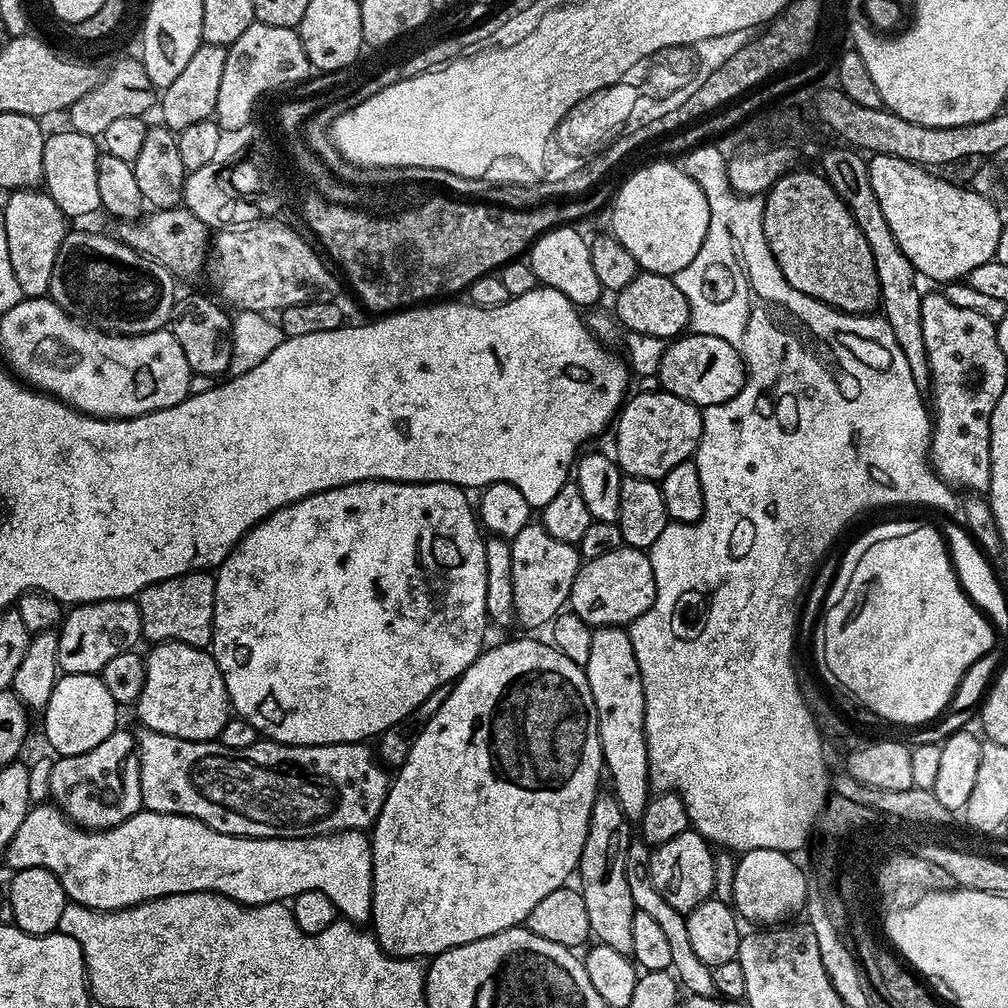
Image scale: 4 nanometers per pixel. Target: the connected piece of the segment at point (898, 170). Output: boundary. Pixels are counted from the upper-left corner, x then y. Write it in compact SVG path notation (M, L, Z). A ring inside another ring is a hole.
M873 155L868 160L868 173L870 174L870 186L874 186L874 194L878 194L878 206L882 206L882 214L886 214L886 222L890 222L890 230L894 230L894 238L898 238L898 246L902 246L902 254L906 254L906 258L910 258L910 262L915 266L917 273L921 277L929 276L932 280L952 280L948 282L963 281L974 270L978 270L978 266L982 266L986 262L996 259L996 251L998 250L998 238L1002 238L1002 226L1006 222L1005 217L1000 217L1000 212L991 203L989 197L973 192L971 187L961 186L959 183L953 182L951 179L945 178L943 175L937 174L935 171L929 170L919 164L911 164L902 158L894 158L893 156L877 156Z

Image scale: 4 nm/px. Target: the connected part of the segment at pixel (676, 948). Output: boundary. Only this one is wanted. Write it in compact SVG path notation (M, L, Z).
M634 840L627 848L625 858L626 880L632 895L633 904L637 911L644 912L654 919L662 929L662 934L670 945L670 956L674 974L679 985L689 995L698 997L716 996L714 990L713 974L711 968L701 962L701 959L694 953L694 948L690 943L690 938L686 929L687 917L676 910L658 893L657 887L654 886L652 875L650 874L651 849L649 845L642 840Z

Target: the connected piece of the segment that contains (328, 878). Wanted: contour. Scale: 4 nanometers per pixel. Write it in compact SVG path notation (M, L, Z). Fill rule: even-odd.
M45 802L37 803L28 809L26 819L22 822L18 834L10 842L8 849L2 853L2 860L12 867L12 870L22 868L45 868L50 870L62 882L62 890L65 897L73 904L81 904L87 908L95 908L98 912L113 912L119 908L133 908L136 904L141 904L147 900L153 900L159 896L169 896L170 894L182 894L183 892L217 892L223 896L229 896L231 900L237 900L240 904L275 904L277 902L291 901L292 897L302 894L306 890L318 890L334 902L337 913L345 921L357 926L364 926L372 919L372 841L363 831L358 832L332 832L329 836L299 836L293 840L265 840L263 838L253 838L251 836L231 836L222 834L210 826L206 826L200 820L195 820L189 816L175 816L174 814L162 814L161 812L149 812L141 810L136 812L126 822L118 826L108 828L104 832L93 832L87 828L80 828L73 824L55 804Z

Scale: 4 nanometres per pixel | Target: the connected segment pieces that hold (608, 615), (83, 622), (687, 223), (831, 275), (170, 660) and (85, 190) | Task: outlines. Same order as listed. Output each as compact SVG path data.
M621 546L618 550L610 550L610 554L602 554L602 558L584 560L581 563L578 574L574 578L570 608L578 614L578 618L585 620L593 629L615 628L631 625L633 620L637 620L652 605L655 597L654 570L648 552L642 548Z
M135 599L99 600L93 604L77 604L65 615L59 629L58 662L64 674L98 674L110 658L131 652L142 640L140 606Z
M664 160L638 169L617 190L616 201L612 204L610 232L618 242L622 242L622 246L626 246L628 253L643 271L675 277L676 272L690 266L690 262L694 262L698 250L702 250L702 242L706 238L706 230L710 226L710 206L704 203L704 195L698 182L694 182L694 178L686 175L679 163Z
M819 171L788 172L764 196L764 233L766 242L790 286L802 290L815 300L821 300L839 312L849 312L855 316L867 316L877 311L880 302L880 283L874 270L874 254L862 238L862 230L854 222L850 210L838 198L830 182Z
M167 640L165 644L153 643L144 656L146 666L146 686L142 686L142 694L136 699L134 711L143 727L154 730L158 734L166 734L183 740L211 740L219 737L222 726L230 719L230 701L224 685L224 676L217 666L211 651L195 648L177 640Z
M65 130L53 136L52 133L45 135L42 150L43 187L65 217L88 216L91 212L101 211L98 198L98 158L101 155L97 141L86 134Z

